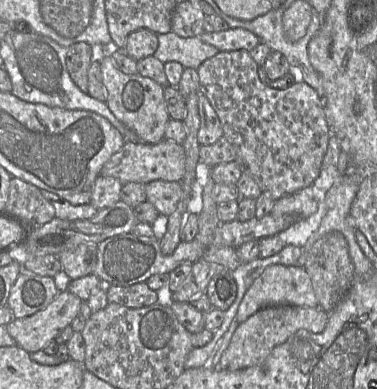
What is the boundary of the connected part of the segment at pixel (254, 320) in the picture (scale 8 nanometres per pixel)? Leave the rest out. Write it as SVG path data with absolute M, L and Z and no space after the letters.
M269 306L260 309L243 323L239 324L232 339L222 353L219 369L236 371L261 365L265 362L274 347L284 343L299 330L321 333L328 322L329 313L318 307Z

